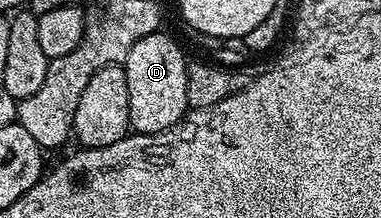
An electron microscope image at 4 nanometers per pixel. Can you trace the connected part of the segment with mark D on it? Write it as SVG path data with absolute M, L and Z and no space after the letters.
M156 33L149 37L141 37L133 49L129 49L129 57L121 64L125 73L125 81L129 81L129 121L130 130L136 135L156 135L178 123L189 108L185 81L187 80L188 56L183 56L183 51L164 33Z

